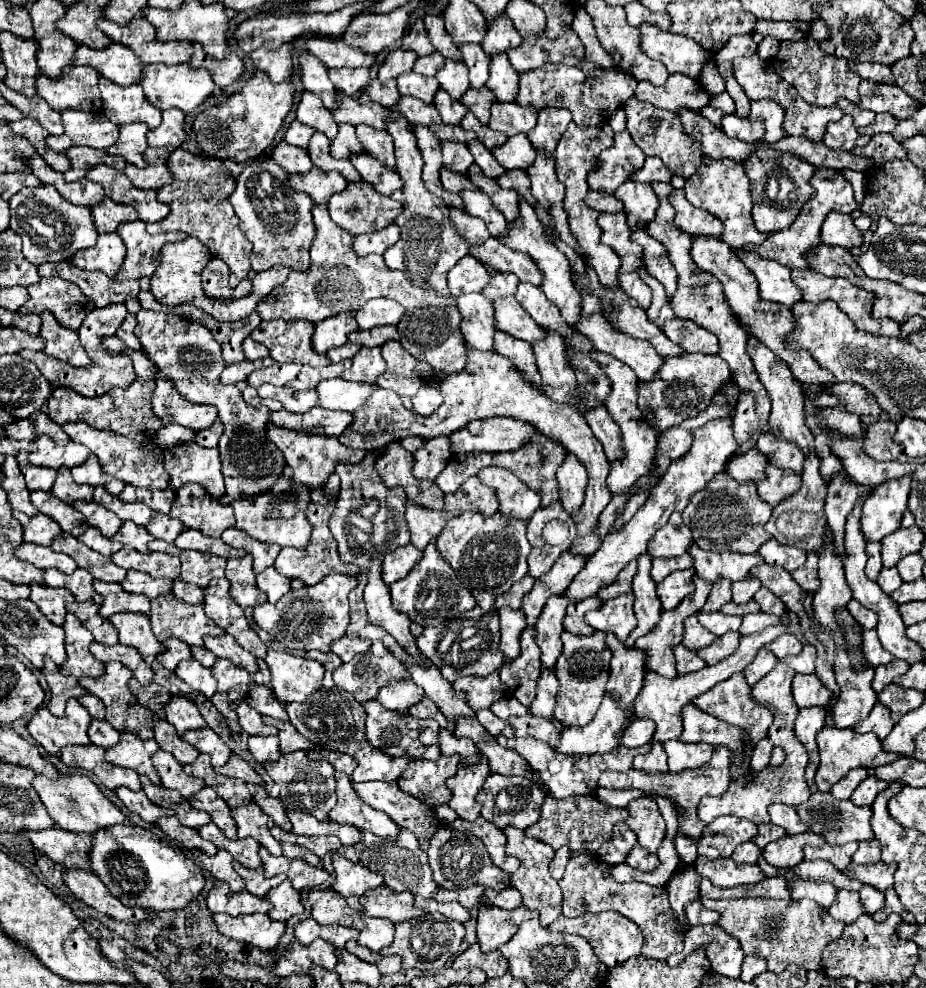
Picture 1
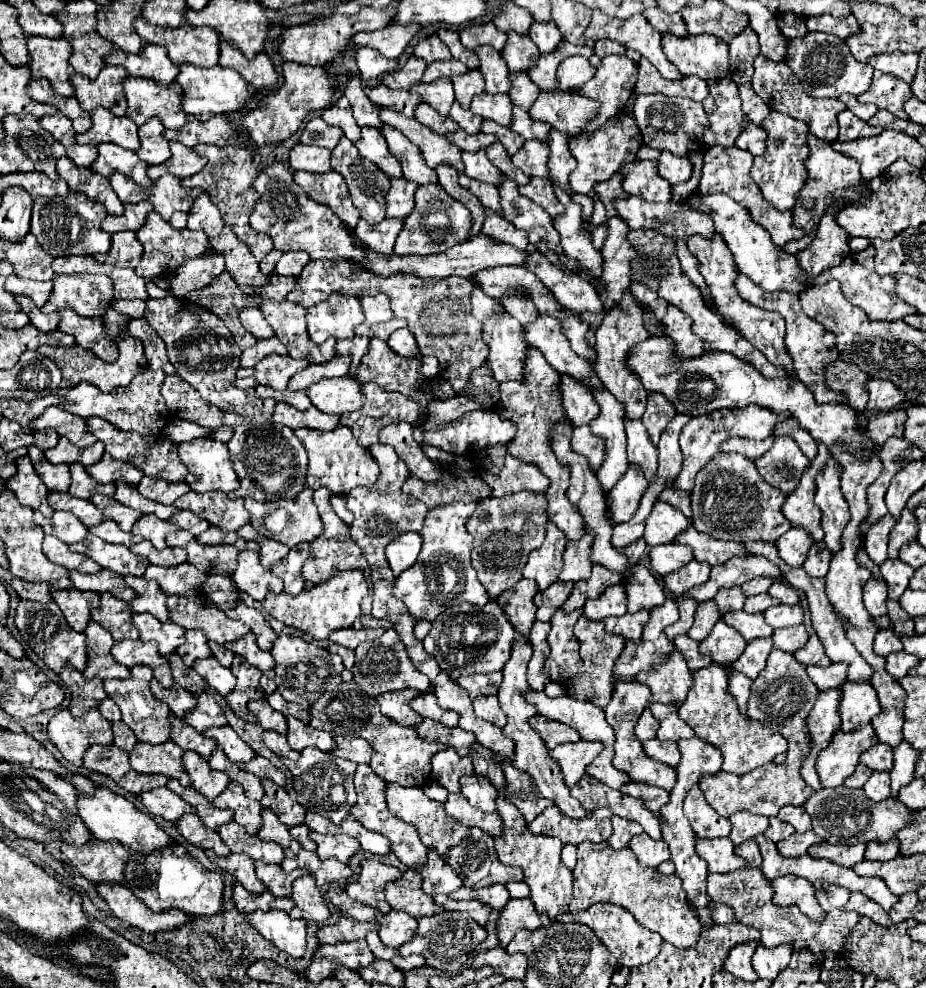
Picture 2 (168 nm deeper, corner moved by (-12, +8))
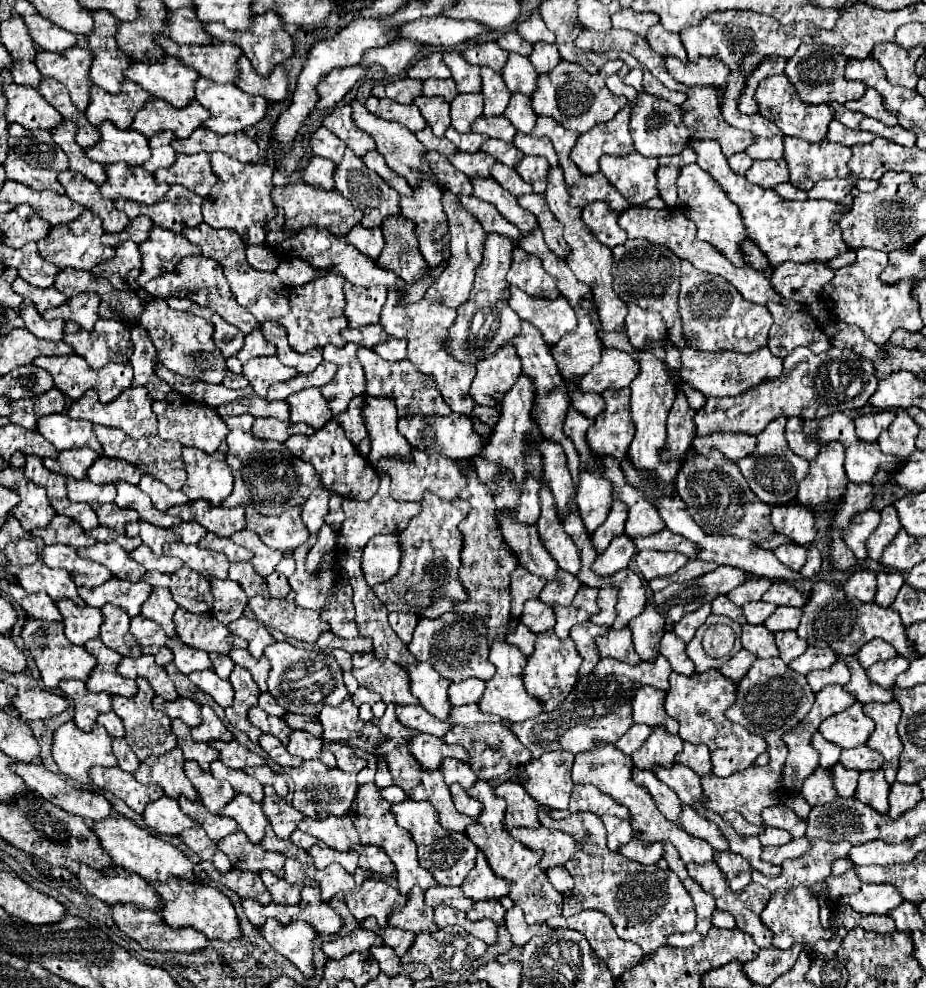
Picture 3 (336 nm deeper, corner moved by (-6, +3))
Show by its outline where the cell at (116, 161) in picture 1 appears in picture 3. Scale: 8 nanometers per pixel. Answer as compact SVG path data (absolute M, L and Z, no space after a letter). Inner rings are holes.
M106 165L108 181L100 185L100 193L106 199L130 199L144 205L154 205L162 201L170 189L166 183L156 183L154 175L144 167L126 169L126 165Z

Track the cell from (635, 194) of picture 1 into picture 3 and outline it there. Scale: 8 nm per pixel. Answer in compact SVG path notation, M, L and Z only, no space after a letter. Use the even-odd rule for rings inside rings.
M636 151L624 157L604 155L600 159L600 171L610 179L612 185L616 185L630 205L640 205L652 197L658 197L656 169L656 157L644 157Z

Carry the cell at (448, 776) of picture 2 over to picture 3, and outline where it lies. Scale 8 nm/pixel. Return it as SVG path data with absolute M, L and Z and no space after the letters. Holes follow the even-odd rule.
M446 759L442 761L440 765L440 771L446 779L446 785L452 785L452 783L458 783L462 785L464 789L472 787L476 783L478 777L474 777L474 771L470 769L470 765L462 763L462 761L454 761L454 759Z

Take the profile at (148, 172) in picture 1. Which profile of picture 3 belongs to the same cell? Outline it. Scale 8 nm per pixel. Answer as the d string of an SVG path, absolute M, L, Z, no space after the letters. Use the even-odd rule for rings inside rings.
M208 153L178 155L172 167L158 169L154 177L156 181L168 183L168 185L182 185L200 197L206 197L210 193L210 187L218 183L218 177L212 171Z

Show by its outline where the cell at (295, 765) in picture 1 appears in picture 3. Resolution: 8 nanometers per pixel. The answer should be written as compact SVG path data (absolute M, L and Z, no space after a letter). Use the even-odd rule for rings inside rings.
M318 759L304 761L300 767L288 767L286 773L292 777L292 781L296 785L294 797L292 797L292 807L296 807L300 813L304 813L306 817L312 817L312 819L324 819L328 815L336 815L336 817L346 815L356 797L356 791L358 791L354 773L342 773L340 769L330 769Z

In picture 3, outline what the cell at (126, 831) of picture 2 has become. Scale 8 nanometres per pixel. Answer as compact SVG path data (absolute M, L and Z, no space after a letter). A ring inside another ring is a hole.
M112 815L100 825L92 827L106 853L110 853L116 867L140 875L144 881L166 881L170 877L180 877L184 881L194 881L194 865L192 861L172 843L152 837L146 829L140 829L136 823L122 815Z

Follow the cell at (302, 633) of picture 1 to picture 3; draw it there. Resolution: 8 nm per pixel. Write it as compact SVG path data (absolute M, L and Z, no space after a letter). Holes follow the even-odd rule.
M252 597L248 599L248 605L262 625L278 629L286 637L294 637L298 641L316 643L316 639L330 629L330 625L320 619L320 613L288 603L286 599Z

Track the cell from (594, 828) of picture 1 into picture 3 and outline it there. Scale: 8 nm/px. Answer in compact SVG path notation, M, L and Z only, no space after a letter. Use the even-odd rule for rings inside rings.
M510 829L508 831L516 841L526 845L532 851L542 851L542 859L538 867L542 871L550 867L560 867L568 859L574 857L574 851L578 851L578 845L574 845L574 839L558 829Z

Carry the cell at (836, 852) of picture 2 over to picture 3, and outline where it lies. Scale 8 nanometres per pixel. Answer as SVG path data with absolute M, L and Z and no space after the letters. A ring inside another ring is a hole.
M812 839L812 847L794 861L784 861L782 871L778 877L762 875L760 871L752 873L752 881L766 887L770 893L778 889L792 889L792 887L812 887L816 883L822 883L830 875L830 867L836 859L848 857L850 843L830 843L822 839Z

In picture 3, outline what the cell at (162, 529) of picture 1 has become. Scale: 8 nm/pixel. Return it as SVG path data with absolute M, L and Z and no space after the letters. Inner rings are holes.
M180 523L178 527L174 527L176 535L180 537L182 543L190 545L190 543L198 543L202 537L206 537L206 529L202 529L202 525L198 523Z

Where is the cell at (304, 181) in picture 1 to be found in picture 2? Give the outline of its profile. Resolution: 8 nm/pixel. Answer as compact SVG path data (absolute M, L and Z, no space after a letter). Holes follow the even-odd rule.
M330 170L324 174L316 172L294 172L294 182L304 188L304 192L316 200L318 204L326 204L332 208L332 212L350 228L356 228L360 220L360 212L352 206L348 188L344 184L344 178Z

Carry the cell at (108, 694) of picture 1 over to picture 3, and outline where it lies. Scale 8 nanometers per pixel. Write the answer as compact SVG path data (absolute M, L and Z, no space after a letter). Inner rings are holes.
M138 679L136 683L138 683L138 697L134 697L134 701L130 701L128 697L112 697L112 707L114 707L114 713L124 721L126 741L128 741L130 749L136 753L136 757L140 761L146 761L152 755L164 755L164 753L176 749L178 741L172 735L170 717L166 717L162 711L156 711L152 707L152 699L156 693L150 687L150 683L146 679Z

